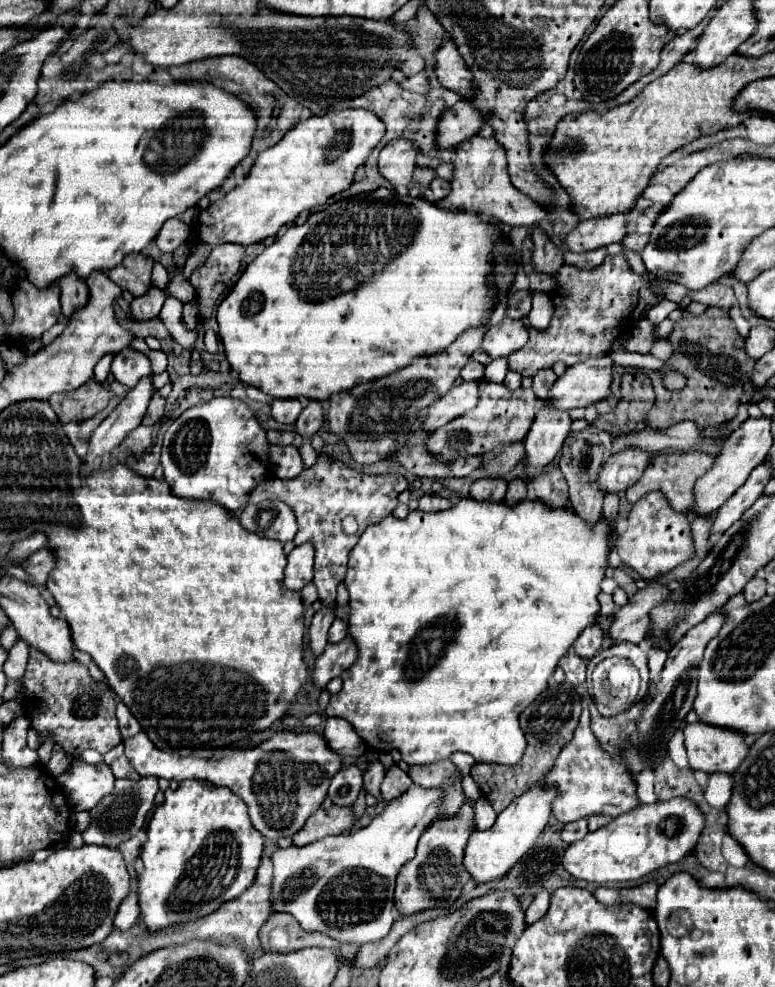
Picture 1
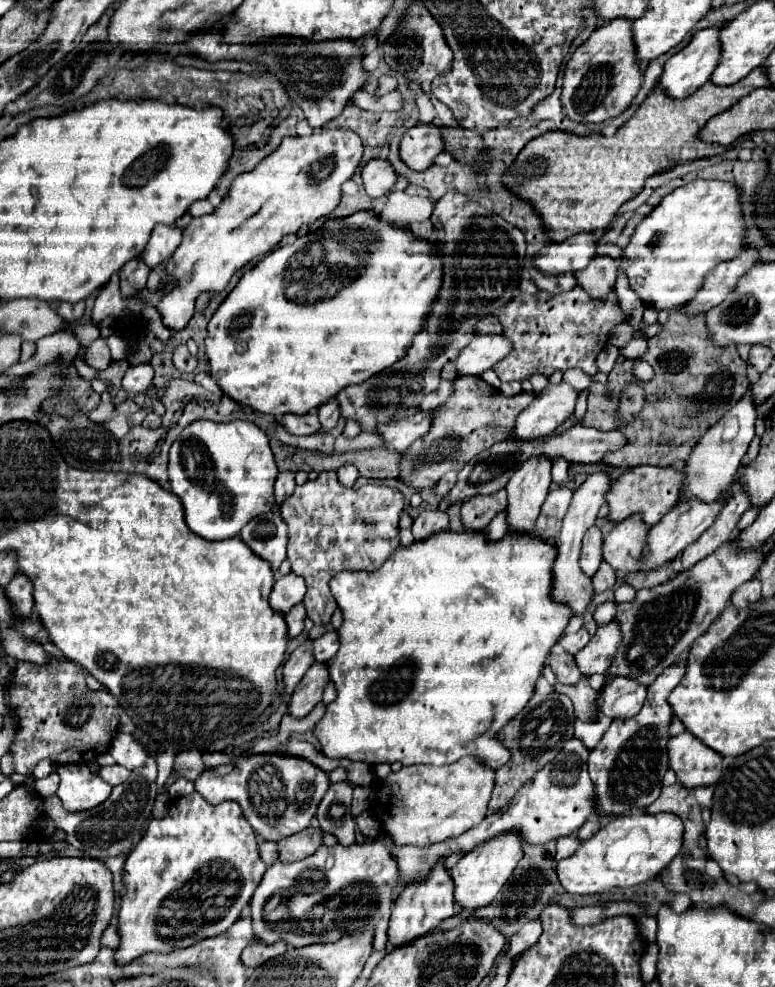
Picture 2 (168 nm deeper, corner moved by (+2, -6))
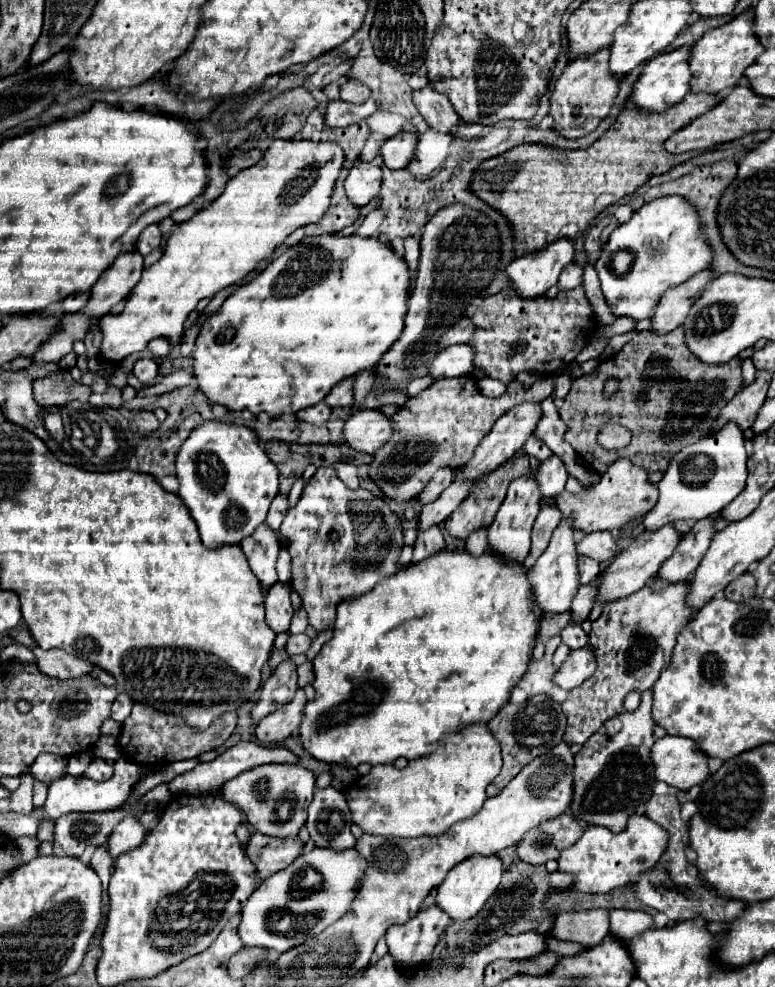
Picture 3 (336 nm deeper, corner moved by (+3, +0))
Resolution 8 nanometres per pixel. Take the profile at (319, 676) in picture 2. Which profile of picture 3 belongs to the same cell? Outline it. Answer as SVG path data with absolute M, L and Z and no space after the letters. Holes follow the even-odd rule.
M299 688L295 698L285 704L283 708L275 710L273 714L265 716L257 728L255 728L255 736L257 742L263 746L277 746L281 744L285 738L297 734L301 718L303 718L303 708L305 708L305 692Z

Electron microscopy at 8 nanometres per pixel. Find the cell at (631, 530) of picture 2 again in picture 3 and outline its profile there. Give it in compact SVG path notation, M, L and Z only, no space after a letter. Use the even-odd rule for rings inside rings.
M591 532L577 542L577 554L597 562L609 562L615 556L617 538L611 532Z

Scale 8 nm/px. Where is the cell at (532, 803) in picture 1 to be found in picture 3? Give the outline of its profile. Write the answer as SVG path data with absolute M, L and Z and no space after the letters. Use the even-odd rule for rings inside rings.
M473 856L469 860L463 860L447 874L443 884L437 886L435 904L451 920L469 920L483 908L487 898L497 890L499 882L501 882L501 874L503 874L503 868L501 868L501 860L497 856Z

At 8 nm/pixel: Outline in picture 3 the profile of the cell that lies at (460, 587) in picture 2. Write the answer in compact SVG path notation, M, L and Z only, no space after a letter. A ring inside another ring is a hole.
M445 550L445 552L439 552L437 556L431 556L429 560L411 564L409 568L399 568L397 574L379 582L371 592L359 598L341 602L337 608L337 622L335 622L333 638L321 648L321 652L313 660L315 698L305 704L303 720L299 726L299 740L303 748L319 762L343 764L345 768L357 768L363 762L371 766L393 764L401 756L407 760L427 756L435 748L439 748L449 734L469 724L491 720L495 712L507 704L511 688L521 680L521 676L525 674L529 666L531 642L537 640L537 630L539 630L539 620L541 620L533 610L535 606L531 602L531 586L529 586L527 570L523 568L523 564L515 564L515 562L509 564L491 552L485 552L483 556L475 558L475 556L469 556L465 550L455 550L455 552Z

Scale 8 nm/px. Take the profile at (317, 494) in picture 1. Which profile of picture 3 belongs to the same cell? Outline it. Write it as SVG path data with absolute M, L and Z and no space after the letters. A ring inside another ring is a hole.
M333 466L319 468L315 474L319 474L319 480L311 478L311 482L305 486L297 506L285 514L279 534L287 540L287 550L293 558L291 584L303 600L303 608L309 614L309 626L313 626L317 632L325 632L333 630L335 626L337 604L347 598L363 596L377 582L397 572L397 560L403 548L403 528L399 516L387 512L385 500L373 496L363 488L345 488L345 484L337 478Z

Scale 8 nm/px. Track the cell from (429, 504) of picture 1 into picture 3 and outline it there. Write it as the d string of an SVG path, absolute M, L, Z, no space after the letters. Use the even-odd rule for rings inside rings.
M439 526L419 532L417 542L415 542L415 552L413 552L413 564L419 564L425 558L429 558L441 550L445 550L445 540L443 540Z

